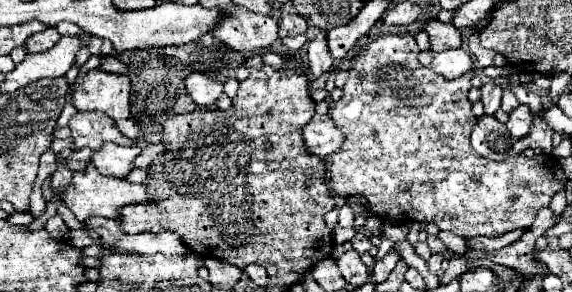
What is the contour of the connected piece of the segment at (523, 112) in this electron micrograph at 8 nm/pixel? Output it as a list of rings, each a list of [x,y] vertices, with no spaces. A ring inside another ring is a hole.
[[[520,104],[516,110],[512,110],[510,112],[510,118],[506,122],[506,126],[508,126],[508,130],[510,130],[510,134],[514,138],[526,136],[528,130],[530,130],[530,124],[532,124],[532,112],[524,104]]]

